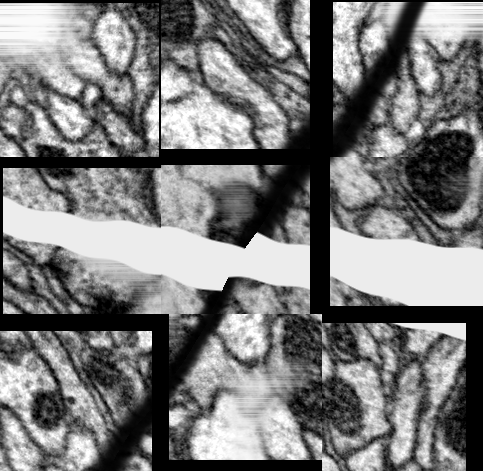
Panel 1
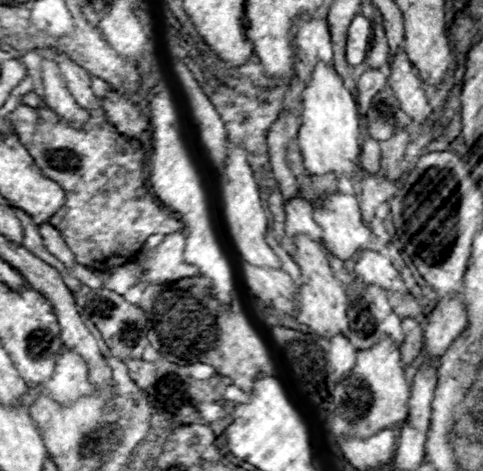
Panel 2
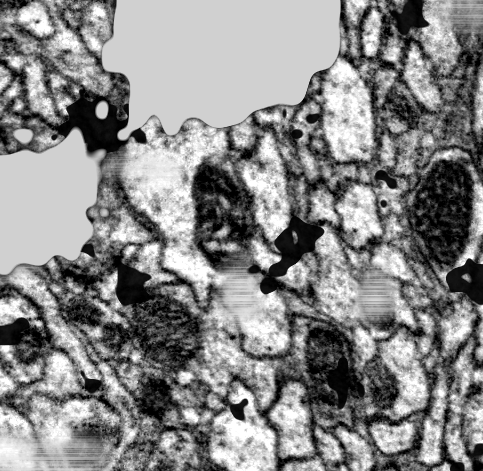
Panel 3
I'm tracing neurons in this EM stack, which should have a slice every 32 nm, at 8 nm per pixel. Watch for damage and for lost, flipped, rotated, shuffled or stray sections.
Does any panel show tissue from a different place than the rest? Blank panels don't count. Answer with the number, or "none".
none

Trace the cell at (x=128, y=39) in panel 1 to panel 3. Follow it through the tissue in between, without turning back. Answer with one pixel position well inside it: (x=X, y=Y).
(x=97, y=30)

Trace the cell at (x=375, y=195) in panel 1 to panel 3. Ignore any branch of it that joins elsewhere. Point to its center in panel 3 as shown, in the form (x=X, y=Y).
(x=358, y=206)

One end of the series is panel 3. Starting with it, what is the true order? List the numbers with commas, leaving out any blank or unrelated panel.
3, 2, 1

